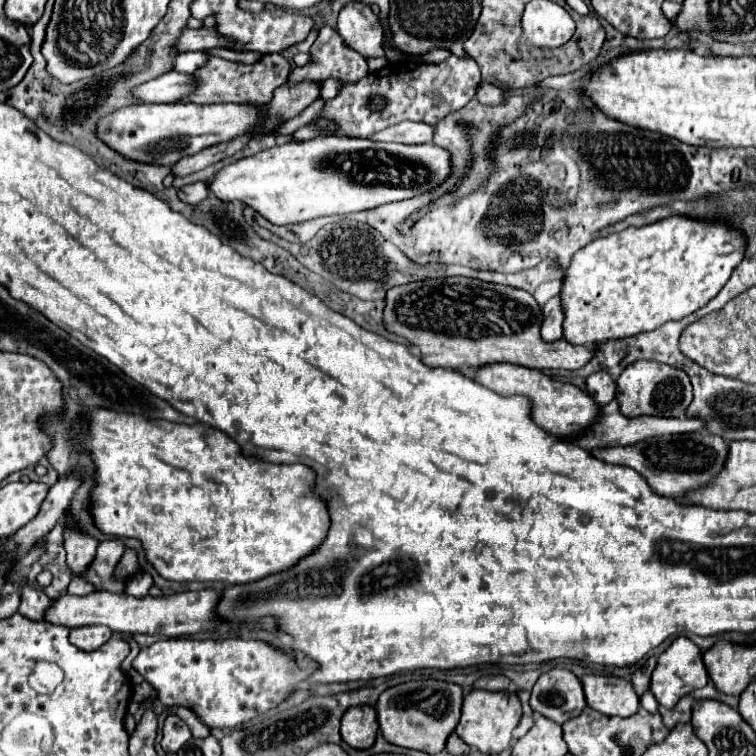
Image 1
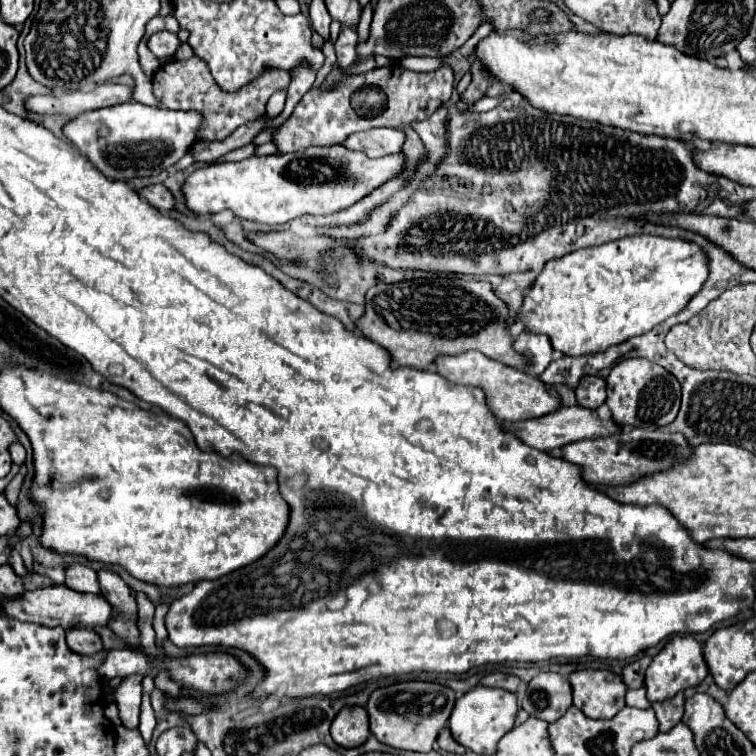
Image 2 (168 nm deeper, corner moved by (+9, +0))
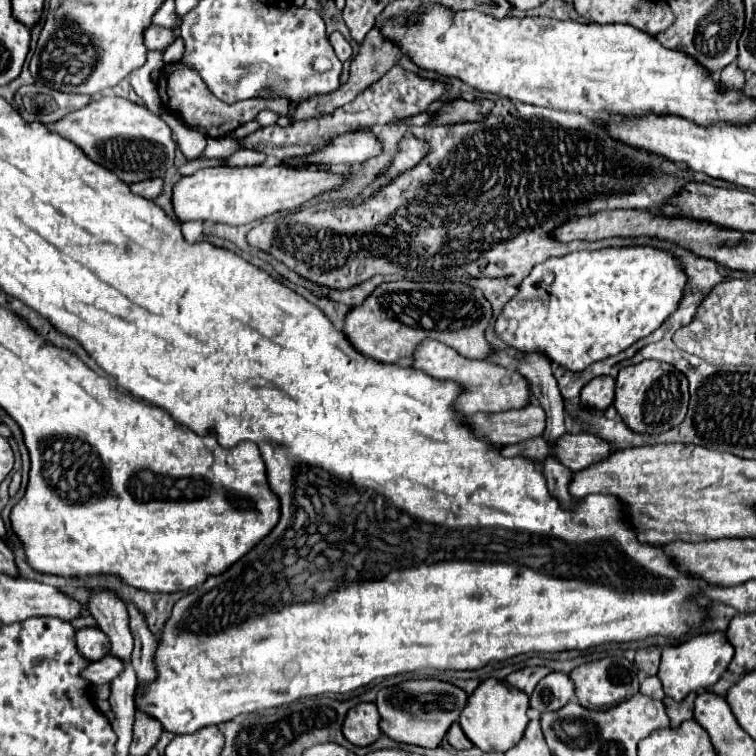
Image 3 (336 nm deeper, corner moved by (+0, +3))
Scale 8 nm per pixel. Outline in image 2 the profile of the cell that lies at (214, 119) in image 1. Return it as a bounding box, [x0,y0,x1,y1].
[64,101,202,181]

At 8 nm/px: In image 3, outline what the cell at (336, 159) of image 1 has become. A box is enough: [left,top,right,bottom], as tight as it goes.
[171,164,341,226]

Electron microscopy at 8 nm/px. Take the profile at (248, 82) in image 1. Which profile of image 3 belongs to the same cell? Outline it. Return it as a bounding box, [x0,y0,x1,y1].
[157,62,289,138]

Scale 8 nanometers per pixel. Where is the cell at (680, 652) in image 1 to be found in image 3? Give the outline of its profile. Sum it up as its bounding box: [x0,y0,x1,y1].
[657,632,733,702]

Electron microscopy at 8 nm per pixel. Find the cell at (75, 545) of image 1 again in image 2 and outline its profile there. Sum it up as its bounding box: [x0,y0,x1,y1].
[64,563,100,593]

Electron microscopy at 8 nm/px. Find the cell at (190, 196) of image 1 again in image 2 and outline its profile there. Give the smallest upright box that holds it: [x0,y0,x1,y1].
[140,185,174,211]

